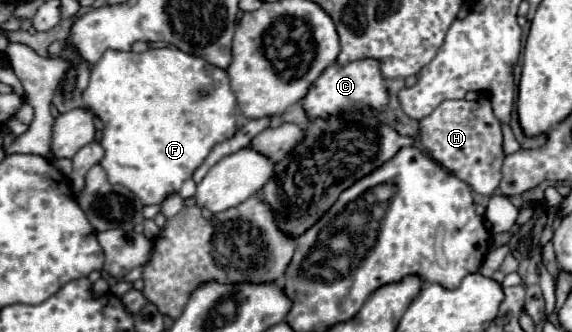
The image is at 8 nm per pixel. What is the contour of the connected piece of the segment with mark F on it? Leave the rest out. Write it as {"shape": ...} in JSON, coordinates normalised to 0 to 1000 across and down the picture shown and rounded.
{"shape":[[[309,142],[257,148],[250,160],[191,148],[180,160],[177,184],[159,202],[156,256],[142,286],[149,322],[184,377],[173,425],[184,449],[184,473],[173,497],[198,557],[219,557],[247,593],[250,617],[278,617],[288,593],[313,581],[316,551],[334,539],[337,515],[358,485],[372,437],[407,413],[414,395],[414,298],[400,262],[397,220]]]}

